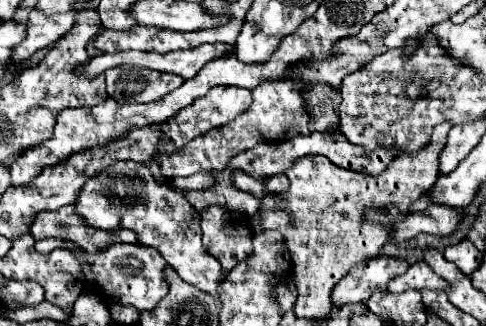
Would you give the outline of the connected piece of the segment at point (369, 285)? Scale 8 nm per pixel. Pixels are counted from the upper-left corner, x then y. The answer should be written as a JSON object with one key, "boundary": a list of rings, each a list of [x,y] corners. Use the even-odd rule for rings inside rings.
{"boundary":[[[377,257],[367,265],[361,265],[349,275],[345,275],[331,291],[331,301],[335,307],[347,303],[365,303],[371,293],[385,291],[389,279],[407,271],[407,263],[393,257]]]}

